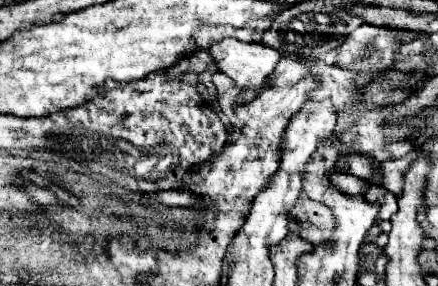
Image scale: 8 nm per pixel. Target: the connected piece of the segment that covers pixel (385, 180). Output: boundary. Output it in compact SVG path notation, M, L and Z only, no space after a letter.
M409 152L407 156L399 158L399 160L387 160L383 162L383 174L379 174L377 170L377 178L381 178L381 186L393 194L401 194L401 174L409 168L409 164L413 162L415 152Z

